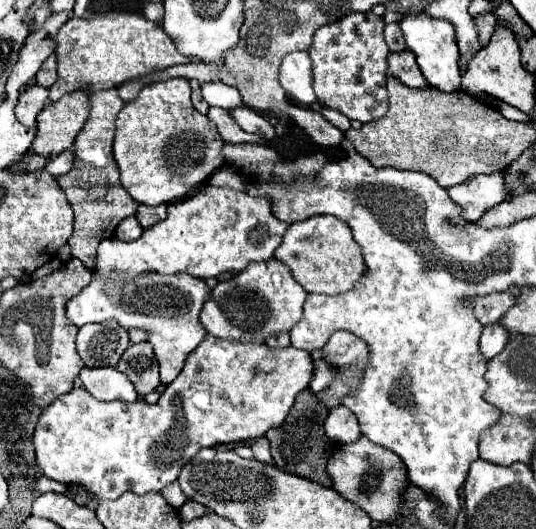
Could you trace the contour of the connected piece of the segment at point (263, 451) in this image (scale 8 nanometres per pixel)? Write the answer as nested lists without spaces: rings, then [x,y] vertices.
[[[259,436],[259,438],[255,438],[255,442],[253,442],[253,452],[255,452],[255,458],[259,460],[259,462],[265,462],[265,464],[269,464],[271,462],[271,454],[269,454],[269,440],[265,438],[265,436]]]

